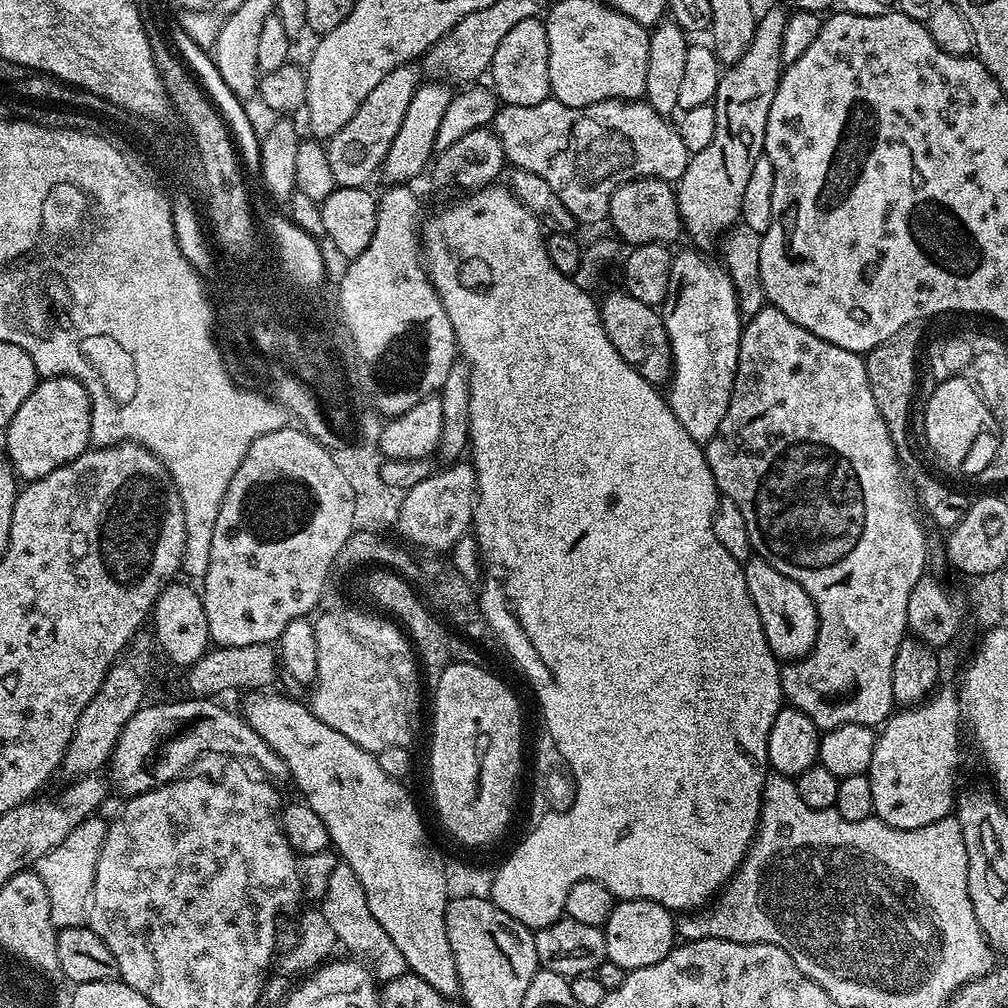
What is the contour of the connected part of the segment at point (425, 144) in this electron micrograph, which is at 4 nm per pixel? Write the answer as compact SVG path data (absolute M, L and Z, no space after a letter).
M424 82L416 89L397 137L384 159L382 176L388 179L389 185L408 184L427 164L429 167L437 151L438 126L442 126L442 117L446 115L446 106L450 106L453 95L453 89L444 82Z

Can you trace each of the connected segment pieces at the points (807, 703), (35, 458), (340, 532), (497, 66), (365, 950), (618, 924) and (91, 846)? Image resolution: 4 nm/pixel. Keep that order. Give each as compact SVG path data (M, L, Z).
M766 306L762 310L758 310L758 314L747 317L746 323L743 325L740 334L740 349L738 350L738 370L734 378L734 386L732 387L732 397L730 398L730 406L726 406L726 415L722 418L722 423L718 426L718 430L714 434L714 438L710 438L704 448L704 457L708 460L710 470L714 474L714 482L717 489L721 493L724 492L732 499L734 507L740 511L740 520L744 523L744 532L748 535L748 544L753 548L755 555L761 560L770 562L770 566L774 566L774 570L782 570L782 574L786 574L786 578L794 578L794 582L798 582L798 586L802 586L806 590L806 594L810 594L810 598L816 607L816 613L820 619L818 626L818 634L816 641L812 647L812 651L807 656L802 657L795 662L788 662L781 667L780 670L780 685L784 691L784 700L791 707L802 710L802 714L806 714L806 718L810 718L810 722L814 722L817 728L827 730L829 728L837 728L843 724L867 724L869 726L883 725L884 721L892 715L894 711L894 701L892 698L892 675L894 674L894 654L898 654L898 646L905 640L906 633L909 631L908 615L906 614L906 606L910 602L910 590L914 590L914 586L926 575L924 568L928 564L928 540L924 537L924 528L920 525L918 517L912 513L912 504L908 501L908 496L904 493L904 480L906 484L906 476L902 471L901 462L897 456L895 442L891 440L888 433L886 422L883 421L882 414L878 410L878 405L874 402L873 391L870 388L870 378L867 377L867 366L865 357L858 352L850 350L842 350L842 346L834 346L834 342L826 342L822 338L818 338L818 334L810 334L810 330L806 330L802 326L798 326L798 322L790 322L790 318L786 318L786 314L782 314L782 310Z
M49 376L34 386L30 398L22 402L18 414L9 422L7 463L21 481L37 480L50 470L68 464L88 451L92 439L92 407L82 386L69 376Z
M285 426L270 434L262 434L250 446L250 450L246 450L246 458L242 458L242 466L238 466L238 470L234 470L234 478L230 478L230 486L226 486L226 498L222 498L222 506L218 510L218 518L214 522L214 542L210 542L210 566L202 581L202 595L209 641L221 648L272 644L279 641L282 630L286 630L286 626L290 622L311 617L317 611L315 608L319 606L320 599L324 596L324 583L327 582L328 575L332 572L332 563L335 565L339 561L347 540L354 533L352 528L354 526L355 494L351 489L349 479L342 474L342 471L338 470L332 452L325 445L319 444L314 437L308 435L303 427L292 427Z
M531 16L517 22L502 38L498 50L494 50L490 69L490 87L501 105L538 106L538 102L552 95L550 86L550 42L546 38L544 20Z
M337 863L334 874L330 874L330 886L326 886L324 899L319 901L318 908L324 912L327 922L337 935L341 945L348 947L353 957L370 963L373 975L379 981L387 982L394 977L400 977L407 973L405 958L394 946L390 934L378 926L378 918L370 914L370 906L366 906L366 894L362 882L358 882L358 874L350 870L346 863Z
M622 900L616 903L610 918L604 923L606 959L628 972L642 966L654 966L670 954L677 943L676 920L666 906L649 900Z
M93 814L83 820L50 854L42 854L34 871L45 883L50 898L50 918L57 929L73 928L84 924L88 918L88 906L92 898L94 874L98 870L98 854L108 833L108 824L99 815Z

